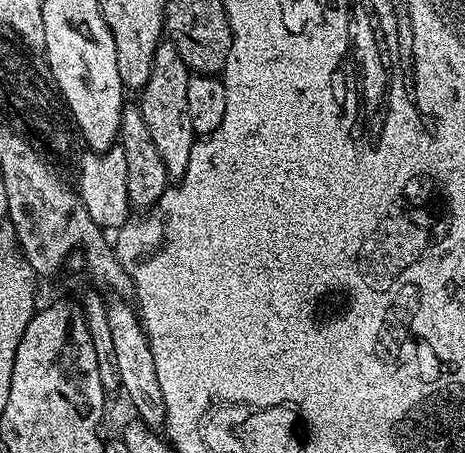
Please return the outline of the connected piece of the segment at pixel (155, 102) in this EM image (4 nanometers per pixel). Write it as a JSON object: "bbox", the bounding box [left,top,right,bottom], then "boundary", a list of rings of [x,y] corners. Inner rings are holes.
{"bbox":[138,40,198,180],"boundary":[[[164,40],[154,52],[150,80],[146,80],[144,89],[138,94],[142,120],[146,120],[146,128],[150,128],[154,148],[158,148],[158,156],[162,156],[166,172],[172,180],[178,180],[184,175],[186,164],[190,162],[192,146],[198,141],[198,136],[190,124],[190,112],[186,105],[186,88],[189,77],[188,65],[182,60],[182,56],[178,56],[176,44]]]}

